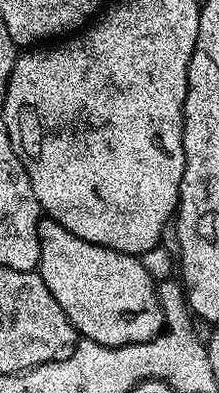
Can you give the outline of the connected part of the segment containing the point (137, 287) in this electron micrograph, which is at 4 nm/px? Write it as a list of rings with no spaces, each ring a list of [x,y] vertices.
[[[49,219],[38,222],[38,242],[40,259],[36,272],[44,279],[44,287],[52,291],[52,299],[56,299],[64,315],[68,315],[74,330],[85,340],[101,345],[131,345],[150,341],[163,332],[162,303],[158,300],[155,279],[144,269],[135,254],[112,251],[84,239],[76,239],[76,235]]]

